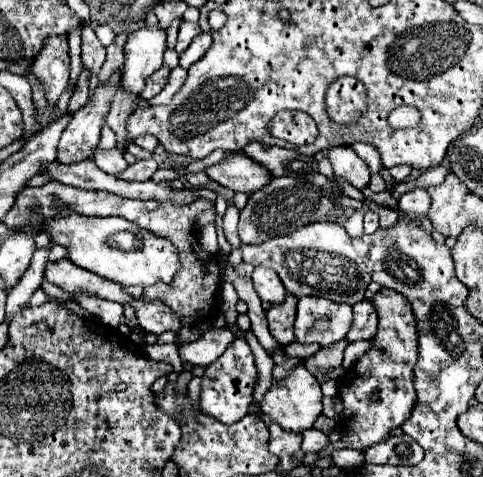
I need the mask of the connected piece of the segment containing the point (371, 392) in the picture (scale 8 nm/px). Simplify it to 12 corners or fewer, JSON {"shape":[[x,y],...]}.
{"shape":[[404,296],[372,298],[378,330],[338,382],[340,440],[368,446],[416,406],[418,332]]}

